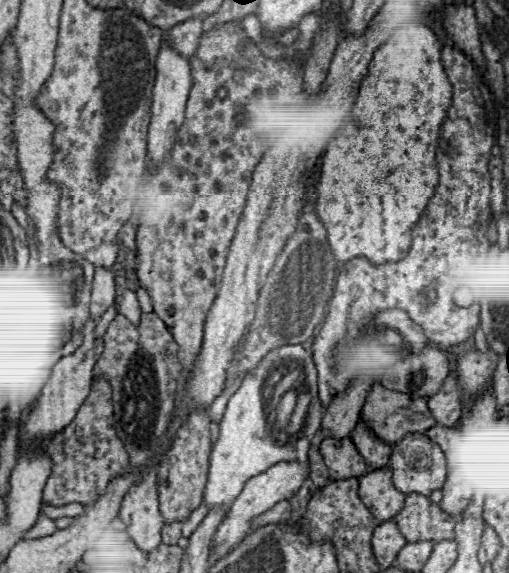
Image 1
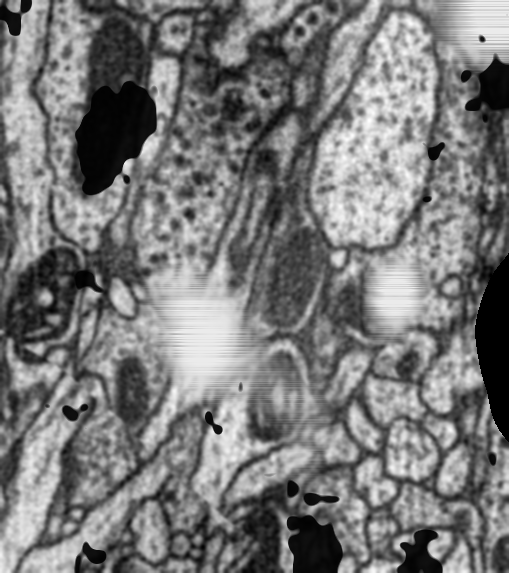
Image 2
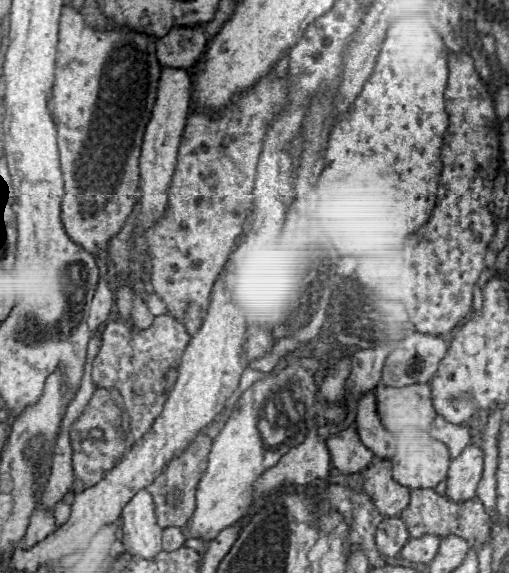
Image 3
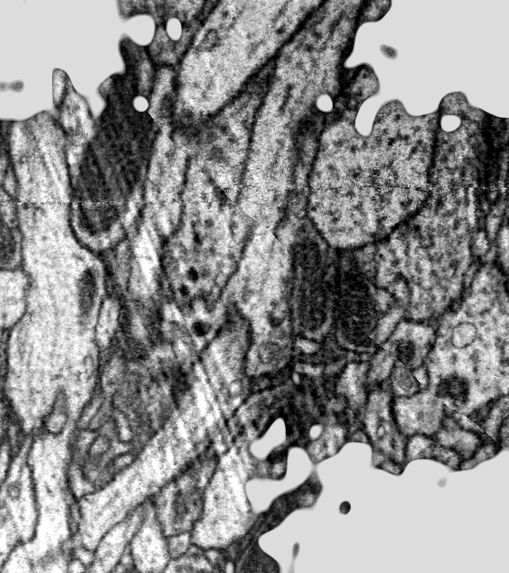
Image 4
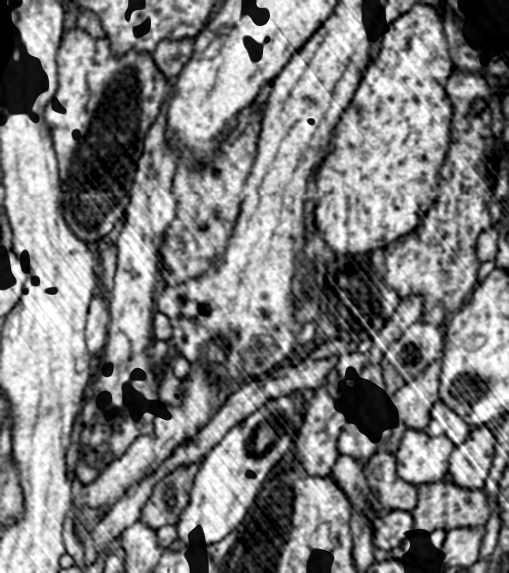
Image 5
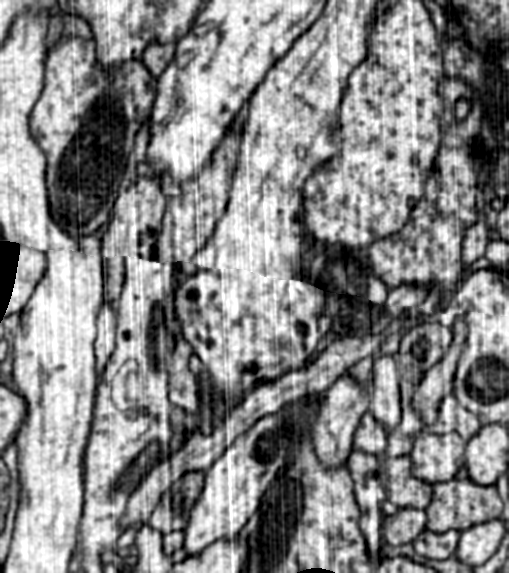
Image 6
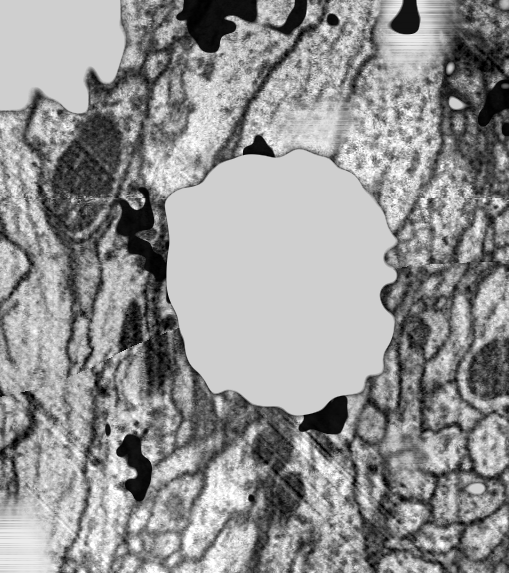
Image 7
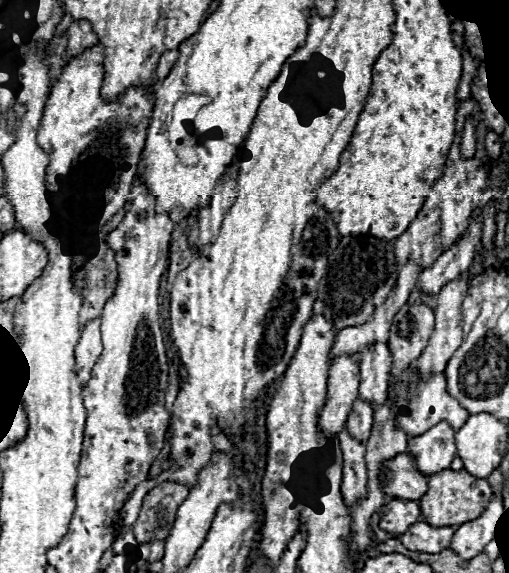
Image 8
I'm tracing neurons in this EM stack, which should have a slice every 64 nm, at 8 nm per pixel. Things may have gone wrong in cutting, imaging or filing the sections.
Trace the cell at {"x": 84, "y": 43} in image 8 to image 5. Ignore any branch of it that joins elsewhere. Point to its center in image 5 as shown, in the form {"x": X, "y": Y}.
{"x": 89, "y": 22}

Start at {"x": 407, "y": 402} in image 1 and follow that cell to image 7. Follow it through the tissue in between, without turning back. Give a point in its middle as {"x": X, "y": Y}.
{"x": 442, "y": 368}

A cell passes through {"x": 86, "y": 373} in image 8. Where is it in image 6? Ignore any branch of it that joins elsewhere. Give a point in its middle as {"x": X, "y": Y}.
{"x": 105, "y": 346}

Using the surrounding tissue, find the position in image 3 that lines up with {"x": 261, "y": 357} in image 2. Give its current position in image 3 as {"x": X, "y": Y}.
{"x": 270, "y": 367}

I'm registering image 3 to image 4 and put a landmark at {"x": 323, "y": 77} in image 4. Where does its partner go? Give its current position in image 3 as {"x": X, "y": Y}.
{"x": 332, "y": 84}

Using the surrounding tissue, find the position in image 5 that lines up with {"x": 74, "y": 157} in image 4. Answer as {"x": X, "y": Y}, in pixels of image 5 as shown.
{"x": 65, "y": 150}

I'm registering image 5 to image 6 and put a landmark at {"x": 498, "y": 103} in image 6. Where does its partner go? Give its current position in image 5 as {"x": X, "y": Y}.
{"x": 508, "y": 104}

